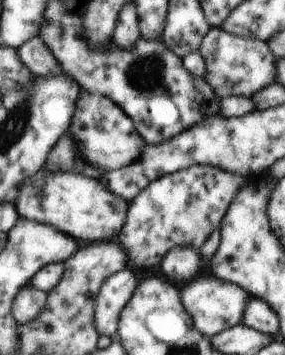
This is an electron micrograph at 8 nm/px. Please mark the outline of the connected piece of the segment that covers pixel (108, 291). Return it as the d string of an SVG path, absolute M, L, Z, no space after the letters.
M127 267L105 280L100 287L94 307L94 326L99 336L117 339L121 310L127 305L137 286L135 272Z

